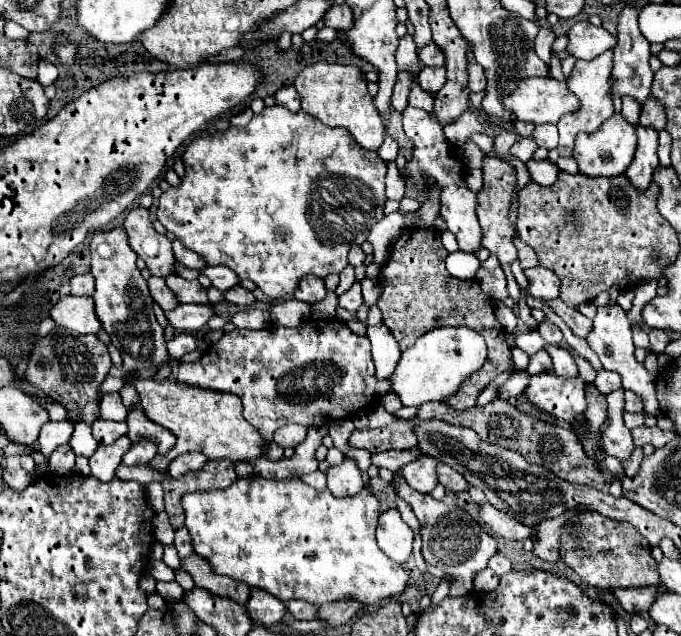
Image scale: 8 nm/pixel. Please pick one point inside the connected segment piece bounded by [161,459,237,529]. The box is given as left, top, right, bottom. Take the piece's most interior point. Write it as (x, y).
(216, 474)

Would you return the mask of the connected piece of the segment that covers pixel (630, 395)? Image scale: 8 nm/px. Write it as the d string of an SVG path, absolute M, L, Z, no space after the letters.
M627 391L627 393L625 393L625 411L643 413L643 399L641 399L637 393Z

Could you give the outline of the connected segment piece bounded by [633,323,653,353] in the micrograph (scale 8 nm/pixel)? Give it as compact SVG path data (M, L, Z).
M633 323L633 339L635 339L635 347L641 347L647 353L653 353L651 347L649 347L649 335L645 331L641 331L635 323Z

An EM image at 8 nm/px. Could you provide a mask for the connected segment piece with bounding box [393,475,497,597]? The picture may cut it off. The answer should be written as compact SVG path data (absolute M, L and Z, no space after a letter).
M395 475L393 485L397 489L397 495L413 507L413 513L421 523L423 559L457 581L453 583L453 591L451 591L453 597L471 593L473 591L471 581L475 573L485 569L487 561L497 553L497 541L489 533L485 533L481 525L471 515L461 511L459 507L449 507L443 501L435 501L431 495L417 495L415 491L409 491L409 487L401 483L399 475Z

